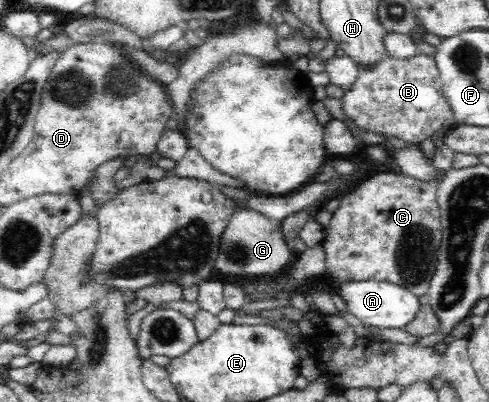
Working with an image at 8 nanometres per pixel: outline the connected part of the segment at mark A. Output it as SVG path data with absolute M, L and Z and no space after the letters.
M351 281L338 285L338 289L349 313L357 317L360 322L374 325L374 327L404 329L421 308L416 294L410 293L404 286L393 284L391 281Z

